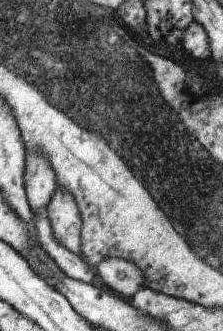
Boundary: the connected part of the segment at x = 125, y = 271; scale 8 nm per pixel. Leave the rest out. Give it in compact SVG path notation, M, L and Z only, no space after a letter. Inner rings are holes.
M107 257L101 260L96 269L105 286L119 296L129 298L143 289L144 272L130 260Z

